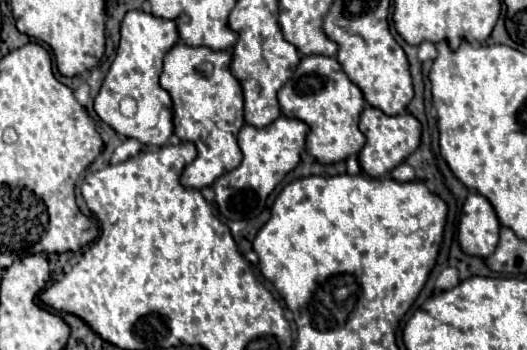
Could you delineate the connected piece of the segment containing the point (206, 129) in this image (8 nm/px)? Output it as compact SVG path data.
M177 42L163 62L161 88L169 92L173 102L175 134L183 142L197 146L197 158L183 170L181 186L201 190L211 186L223 172L239 166L241 152L237 146L237 132L245 124L241 86L229 70L231 54L213 52L209 48L191 48Z

